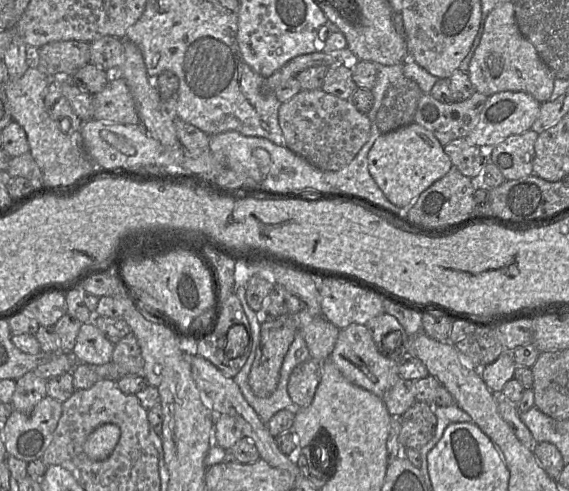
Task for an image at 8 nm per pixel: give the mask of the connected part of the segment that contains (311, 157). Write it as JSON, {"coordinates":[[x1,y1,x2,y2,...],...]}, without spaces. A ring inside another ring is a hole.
{"coordinates":[[322,89,300,90,289,101,281,103,278,120,286,147,322,171,337,171,347,166,369,139,371,129,368,116,356,109,350,100,340,99]]}

